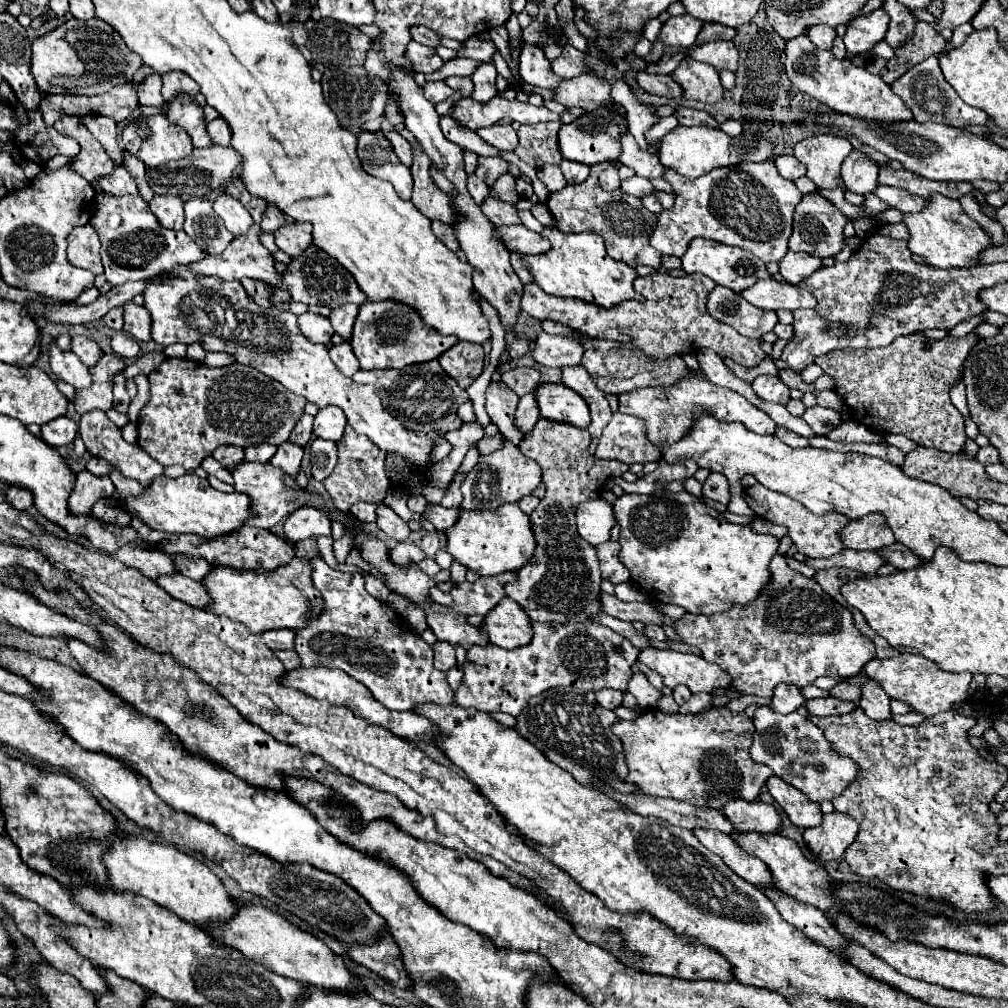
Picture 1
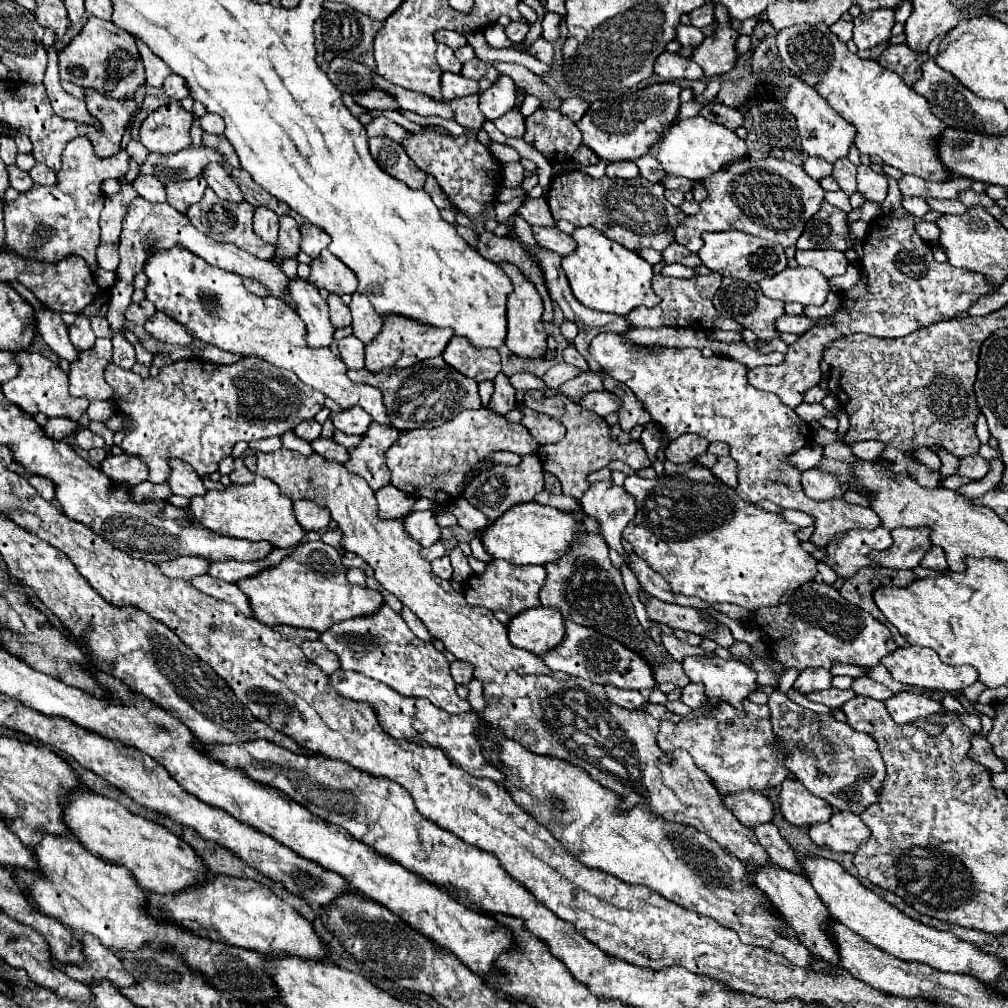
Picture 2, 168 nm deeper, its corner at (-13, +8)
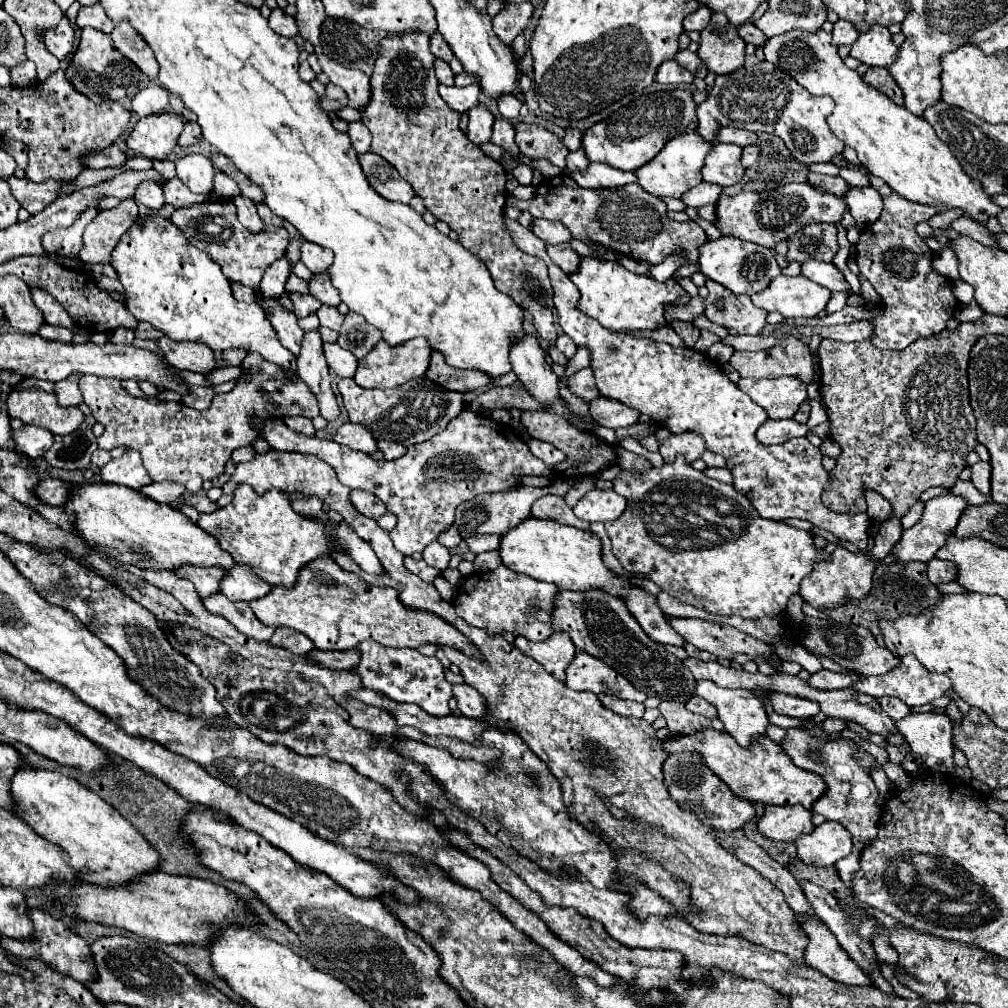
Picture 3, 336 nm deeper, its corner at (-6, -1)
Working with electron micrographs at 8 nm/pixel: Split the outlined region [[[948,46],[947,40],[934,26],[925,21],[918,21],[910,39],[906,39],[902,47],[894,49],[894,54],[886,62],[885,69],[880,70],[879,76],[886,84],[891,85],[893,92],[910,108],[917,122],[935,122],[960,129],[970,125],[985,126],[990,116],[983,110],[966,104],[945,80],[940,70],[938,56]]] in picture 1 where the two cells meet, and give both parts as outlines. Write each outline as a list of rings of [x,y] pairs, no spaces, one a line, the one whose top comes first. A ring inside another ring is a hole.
[[[917,22],[914,33],[902,47],[894,49],[894,54],[886,62],[885,69],[880,70],[879,76],[888,85],[892,85],[910,68],[927,60],[930,56],[939,56],[949,44],[938,31],[928,22]]]
[[[930,56],[927,60],[919,62],[894,81],[891,87],[893,92],[900,96],[904,104],[914,113],[914,120],[917,122],[935,122],[965,129],[970,125],[985,126],[990,120],[990,116],[986,112],[966,104],[945,80],[942,70],[940,70],[938,56]]]

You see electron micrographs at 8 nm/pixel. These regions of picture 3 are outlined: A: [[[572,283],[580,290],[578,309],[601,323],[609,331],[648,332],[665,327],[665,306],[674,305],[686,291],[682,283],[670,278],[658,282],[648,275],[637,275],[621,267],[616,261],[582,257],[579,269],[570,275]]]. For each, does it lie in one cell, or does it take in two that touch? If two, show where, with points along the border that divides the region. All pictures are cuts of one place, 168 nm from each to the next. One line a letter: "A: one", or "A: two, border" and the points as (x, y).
A: one

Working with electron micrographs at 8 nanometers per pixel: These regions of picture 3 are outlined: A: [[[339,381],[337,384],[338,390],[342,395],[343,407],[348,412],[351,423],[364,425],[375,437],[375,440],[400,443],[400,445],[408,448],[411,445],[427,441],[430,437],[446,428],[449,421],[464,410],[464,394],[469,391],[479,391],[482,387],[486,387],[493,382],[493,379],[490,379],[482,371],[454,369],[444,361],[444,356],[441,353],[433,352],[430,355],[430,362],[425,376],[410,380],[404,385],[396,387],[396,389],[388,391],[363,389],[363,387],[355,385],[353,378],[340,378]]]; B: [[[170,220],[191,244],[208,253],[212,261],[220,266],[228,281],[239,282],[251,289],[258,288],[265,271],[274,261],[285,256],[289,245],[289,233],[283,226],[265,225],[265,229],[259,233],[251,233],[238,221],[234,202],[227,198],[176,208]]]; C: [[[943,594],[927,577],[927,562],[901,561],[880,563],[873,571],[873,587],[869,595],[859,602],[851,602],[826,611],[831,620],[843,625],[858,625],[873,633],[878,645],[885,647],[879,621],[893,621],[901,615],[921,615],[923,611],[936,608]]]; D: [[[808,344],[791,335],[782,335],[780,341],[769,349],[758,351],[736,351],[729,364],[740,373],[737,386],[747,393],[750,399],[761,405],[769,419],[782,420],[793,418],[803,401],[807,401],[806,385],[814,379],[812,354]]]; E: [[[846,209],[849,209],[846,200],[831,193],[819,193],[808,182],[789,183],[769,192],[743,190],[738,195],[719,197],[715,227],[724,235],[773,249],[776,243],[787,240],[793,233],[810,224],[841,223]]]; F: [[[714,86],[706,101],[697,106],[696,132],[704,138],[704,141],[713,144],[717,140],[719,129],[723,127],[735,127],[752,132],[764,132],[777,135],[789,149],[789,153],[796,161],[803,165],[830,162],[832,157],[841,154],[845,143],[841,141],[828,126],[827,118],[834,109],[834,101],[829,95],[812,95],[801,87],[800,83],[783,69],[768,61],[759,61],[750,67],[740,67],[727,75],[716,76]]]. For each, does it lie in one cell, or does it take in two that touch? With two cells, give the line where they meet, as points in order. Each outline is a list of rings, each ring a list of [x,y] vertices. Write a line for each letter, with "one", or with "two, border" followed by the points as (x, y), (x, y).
A: two, border (424, 376), (443, 388), (459, 391), (463, 394)
B: one
C: one
D: two, border (740, 378), (774, 378), (789, 375), (795, 376), (806, 384)
E: one
F: one

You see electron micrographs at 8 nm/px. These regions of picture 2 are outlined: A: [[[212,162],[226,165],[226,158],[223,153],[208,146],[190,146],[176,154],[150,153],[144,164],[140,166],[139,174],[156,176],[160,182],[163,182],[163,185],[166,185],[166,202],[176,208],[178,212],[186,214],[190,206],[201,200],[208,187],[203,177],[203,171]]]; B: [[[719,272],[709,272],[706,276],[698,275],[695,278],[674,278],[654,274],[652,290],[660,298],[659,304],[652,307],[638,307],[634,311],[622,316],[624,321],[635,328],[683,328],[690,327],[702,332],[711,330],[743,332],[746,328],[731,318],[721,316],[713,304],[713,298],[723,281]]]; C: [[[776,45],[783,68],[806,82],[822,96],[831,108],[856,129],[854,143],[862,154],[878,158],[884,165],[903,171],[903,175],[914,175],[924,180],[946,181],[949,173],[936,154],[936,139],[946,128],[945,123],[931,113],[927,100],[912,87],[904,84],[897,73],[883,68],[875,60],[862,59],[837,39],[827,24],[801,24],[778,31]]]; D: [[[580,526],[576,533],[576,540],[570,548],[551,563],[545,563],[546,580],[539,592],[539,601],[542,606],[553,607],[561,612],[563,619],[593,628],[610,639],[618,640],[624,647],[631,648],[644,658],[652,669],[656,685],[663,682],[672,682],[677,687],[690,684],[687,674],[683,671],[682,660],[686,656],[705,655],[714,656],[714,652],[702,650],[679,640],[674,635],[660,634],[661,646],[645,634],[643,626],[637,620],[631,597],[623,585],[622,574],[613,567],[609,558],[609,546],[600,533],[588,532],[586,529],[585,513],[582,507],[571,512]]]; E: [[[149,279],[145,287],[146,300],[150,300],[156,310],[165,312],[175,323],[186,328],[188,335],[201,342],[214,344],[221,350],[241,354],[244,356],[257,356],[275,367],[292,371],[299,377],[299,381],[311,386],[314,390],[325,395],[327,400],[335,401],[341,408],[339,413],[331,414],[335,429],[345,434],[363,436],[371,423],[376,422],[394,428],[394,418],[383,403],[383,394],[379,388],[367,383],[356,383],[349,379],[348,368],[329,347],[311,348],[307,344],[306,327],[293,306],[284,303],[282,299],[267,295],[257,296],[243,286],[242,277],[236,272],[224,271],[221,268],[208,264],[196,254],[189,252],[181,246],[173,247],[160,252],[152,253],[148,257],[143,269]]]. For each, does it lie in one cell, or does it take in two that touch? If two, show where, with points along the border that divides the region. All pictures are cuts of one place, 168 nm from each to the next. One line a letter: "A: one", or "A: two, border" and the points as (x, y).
A: two, border (202, 177), (198, 176), (174, 181), (166, 185)
B: one
C: one
D: two, border (662, 645), (670, 656), (681, 661)
E: two, border (341, 409), (358, 405), (374, 421)

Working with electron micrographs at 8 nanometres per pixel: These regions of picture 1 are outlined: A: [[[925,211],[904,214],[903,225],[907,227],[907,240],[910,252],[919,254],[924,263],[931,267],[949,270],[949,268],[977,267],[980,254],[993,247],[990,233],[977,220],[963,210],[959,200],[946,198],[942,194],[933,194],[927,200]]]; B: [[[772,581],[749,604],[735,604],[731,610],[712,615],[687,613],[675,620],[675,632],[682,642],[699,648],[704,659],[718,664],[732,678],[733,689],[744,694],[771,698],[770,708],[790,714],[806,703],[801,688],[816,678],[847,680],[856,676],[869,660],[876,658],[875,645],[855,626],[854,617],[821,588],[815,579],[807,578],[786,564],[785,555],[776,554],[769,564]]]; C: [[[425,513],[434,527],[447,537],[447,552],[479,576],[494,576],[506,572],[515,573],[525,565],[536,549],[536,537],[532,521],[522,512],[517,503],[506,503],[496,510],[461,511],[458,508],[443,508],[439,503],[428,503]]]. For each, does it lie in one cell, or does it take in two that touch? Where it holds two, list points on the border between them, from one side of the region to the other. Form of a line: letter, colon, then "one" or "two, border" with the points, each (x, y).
A: one
B: two, border (800, 688), (793, 683), (781, 682), (773, 690), (772, 698)
C: two, border (461, 511), (457, 521), (444, 531)

